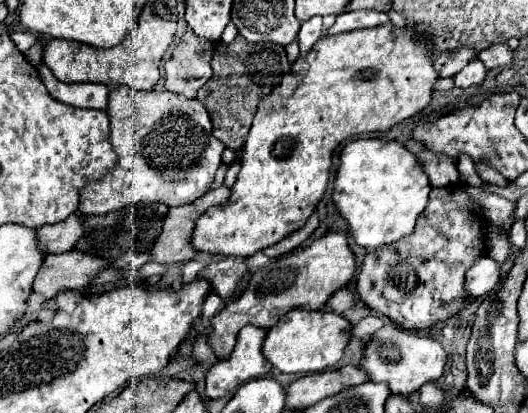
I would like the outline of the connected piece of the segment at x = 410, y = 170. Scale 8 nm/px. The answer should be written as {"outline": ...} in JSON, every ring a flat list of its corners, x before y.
{"outline":[[359,138,349,142,341,152,333,202,347,220,355,242,367,250,377,250,413,234,417,218,425,212,429,192,429,176,421,162,395,140]]}

